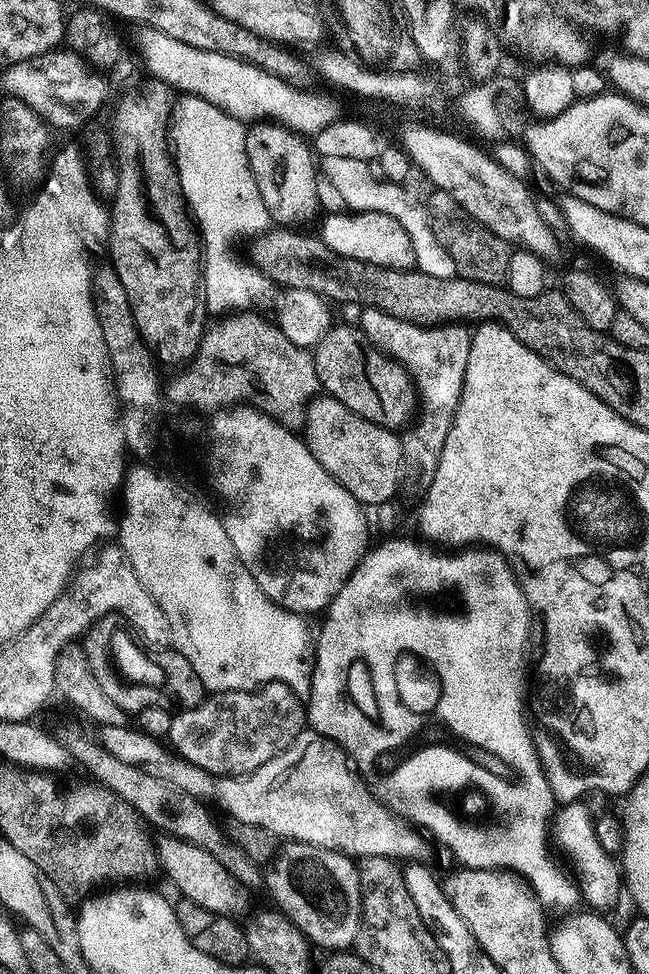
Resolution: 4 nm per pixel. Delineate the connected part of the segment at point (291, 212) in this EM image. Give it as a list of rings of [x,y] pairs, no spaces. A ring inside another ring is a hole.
[[[256,122],[247,129],[244,137],[244,153],[254,182],[262,194],[267,215],[277,225],[304,226],[300,224],[315,218],[316,207],[320,204],[315,188],[318,168],[314,163],[313,149],[303,135],[275,122]],[[295,184],[301,184],[301,188],[297,192],[291,192],[288,188],[294,187]]]

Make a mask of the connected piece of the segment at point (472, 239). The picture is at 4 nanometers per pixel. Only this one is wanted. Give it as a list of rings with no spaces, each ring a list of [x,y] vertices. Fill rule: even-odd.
[[[432,194],[429,198],[428,221],[432,226],[432,236],[444,247],[446,255],[452,259],[455,275],[463,280],[473,280],[474,282],[486,282],[487,284],[503,285],[506,280],[508,263],[511,260],[512,252],[510,245],[494,234],[490,229],[483,226],[481,221],[471,216],[463,210],[448,212],[444,217],[438,213],[444,208],[445,197],[440,194]]]

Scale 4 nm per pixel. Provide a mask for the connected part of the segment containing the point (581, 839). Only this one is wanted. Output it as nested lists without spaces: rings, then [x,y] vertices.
[[[581,801],[561,805],[558,814],[555,813],[552,822],[552,836],[559,846],[570,856],[573,864],[580,870],[576,876],[580,884],[579,895],[588,902],[587,907],[592,910],[600,910],[600,907],[608,908],[617,902],[620,892],[622,896],[622,874],[617,861],[606,852],[599,836],[594,830],[587,810]]]

